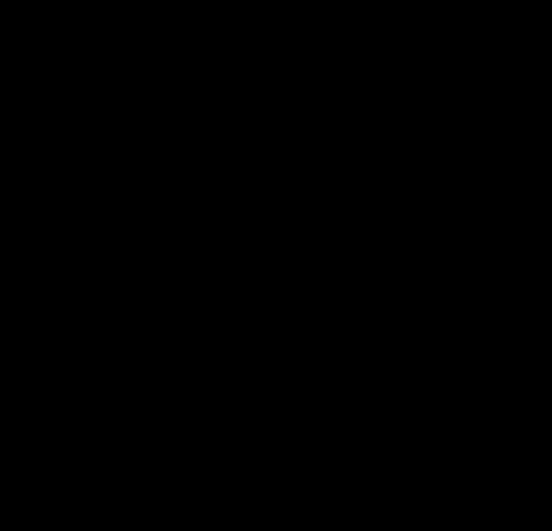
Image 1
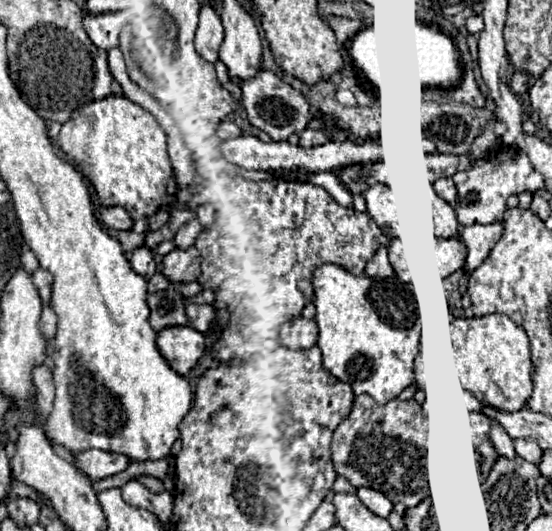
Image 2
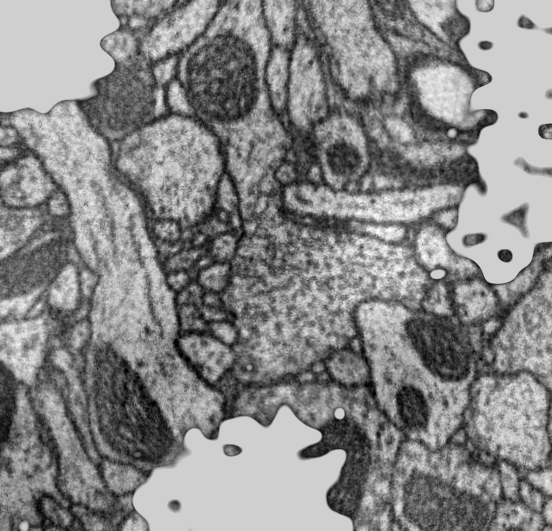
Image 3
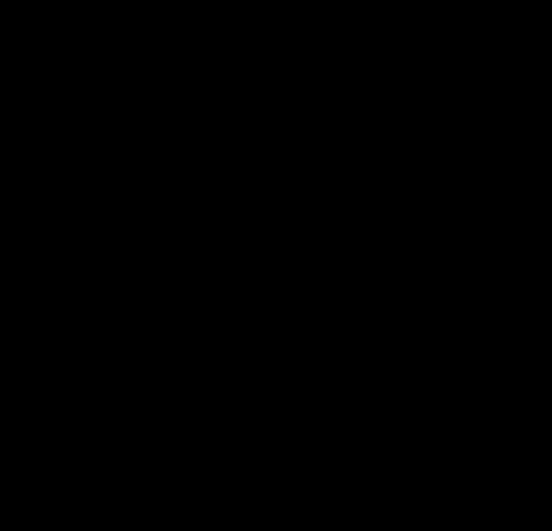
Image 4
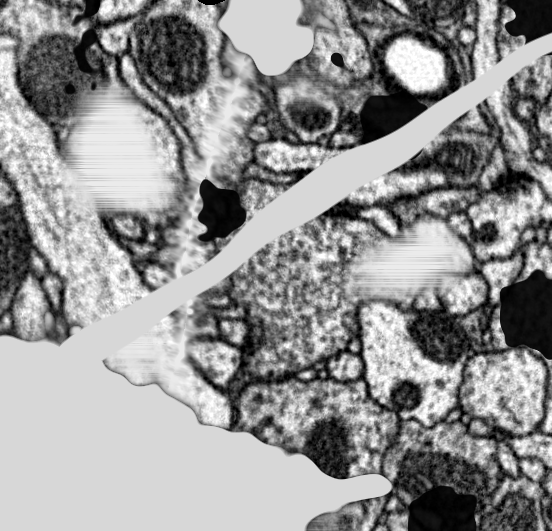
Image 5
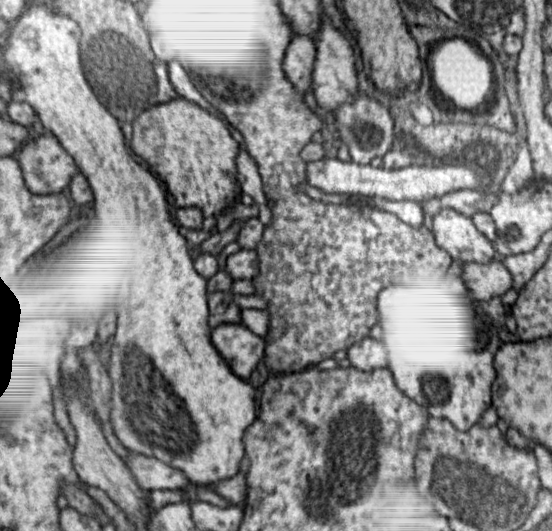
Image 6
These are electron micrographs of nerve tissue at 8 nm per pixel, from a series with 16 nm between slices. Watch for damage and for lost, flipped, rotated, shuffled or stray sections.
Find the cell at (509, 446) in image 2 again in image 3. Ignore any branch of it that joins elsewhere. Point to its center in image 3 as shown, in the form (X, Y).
(510, 476)

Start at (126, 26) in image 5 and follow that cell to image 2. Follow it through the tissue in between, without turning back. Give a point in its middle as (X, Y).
(103, 30)

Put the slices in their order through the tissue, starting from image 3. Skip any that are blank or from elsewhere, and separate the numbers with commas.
3, 6, 5, 2

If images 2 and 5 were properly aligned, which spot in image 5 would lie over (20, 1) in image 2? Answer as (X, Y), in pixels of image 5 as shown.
(29, 12)

